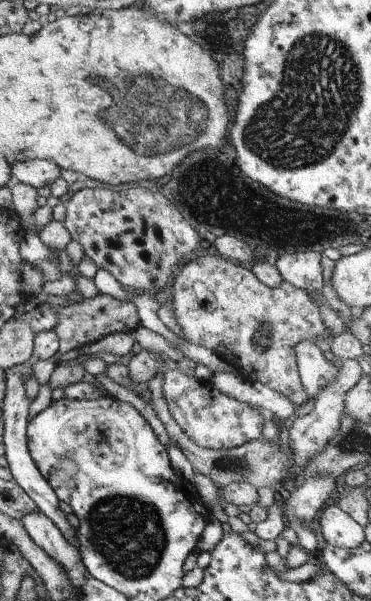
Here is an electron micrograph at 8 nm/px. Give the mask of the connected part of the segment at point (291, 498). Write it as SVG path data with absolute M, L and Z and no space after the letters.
M310 476L310 478L303 479L296 486L294 492L290 492L286 500L281 500L285 523L284 526L291 528L296 533L298 539L297 545L308 552L317 550L316 536L308 528L308 520L314 518L314 514L321 510L328 502L332 502L337 498L335 490L334 476Z

